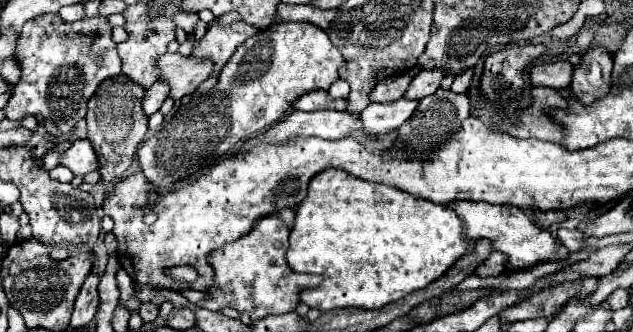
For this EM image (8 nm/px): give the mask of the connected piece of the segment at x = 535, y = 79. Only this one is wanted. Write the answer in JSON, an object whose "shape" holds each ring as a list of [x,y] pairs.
{"shape":[[[555,61],[555,63],[539,63],[535,65],[529,75],[535,87],[551,87],[555,91],[563,91],[571,85],[575,65],[569,61]]]}

